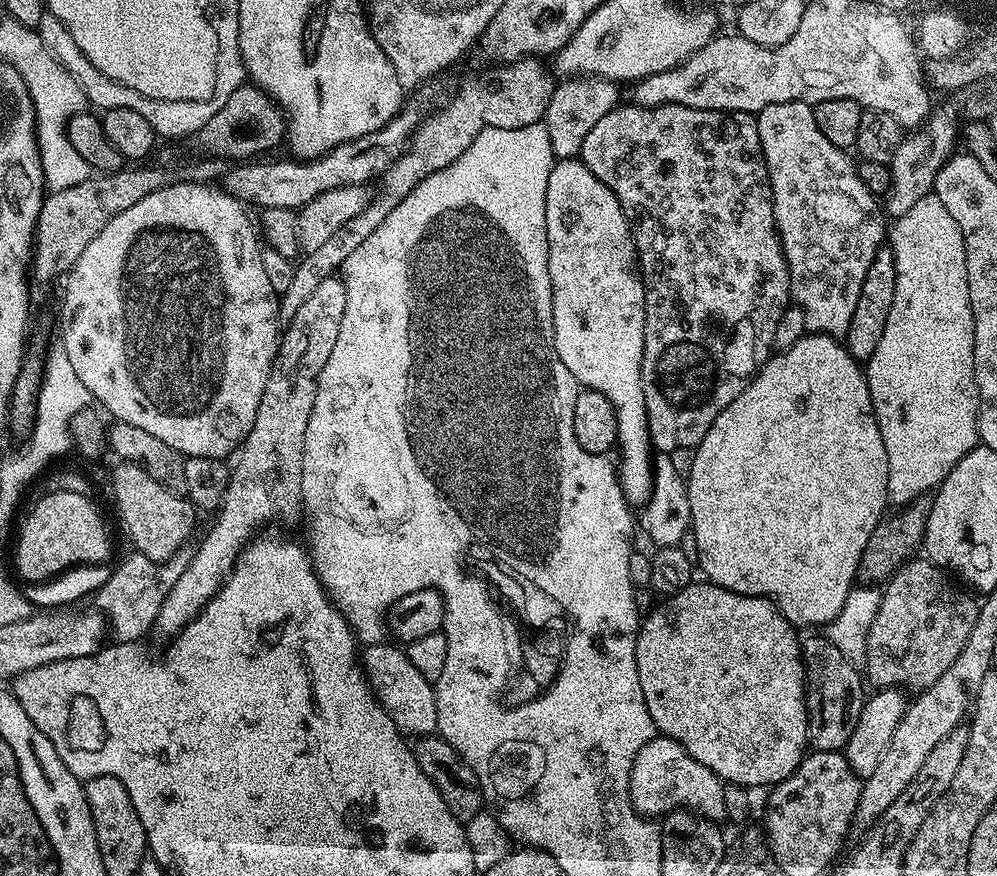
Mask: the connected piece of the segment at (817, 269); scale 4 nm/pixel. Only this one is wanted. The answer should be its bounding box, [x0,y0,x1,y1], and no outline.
[756,100,886,338]

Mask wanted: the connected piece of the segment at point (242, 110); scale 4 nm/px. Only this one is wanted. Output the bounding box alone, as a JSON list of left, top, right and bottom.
[194,82,286,162]

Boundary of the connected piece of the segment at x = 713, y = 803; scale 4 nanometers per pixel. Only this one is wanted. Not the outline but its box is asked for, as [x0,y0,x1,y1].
[628,734,725,822]

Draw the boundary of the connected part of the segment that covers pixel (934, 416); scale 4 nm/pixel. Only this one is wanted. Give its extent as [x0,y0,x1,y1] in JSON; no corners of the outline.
[866,194,980,506]

